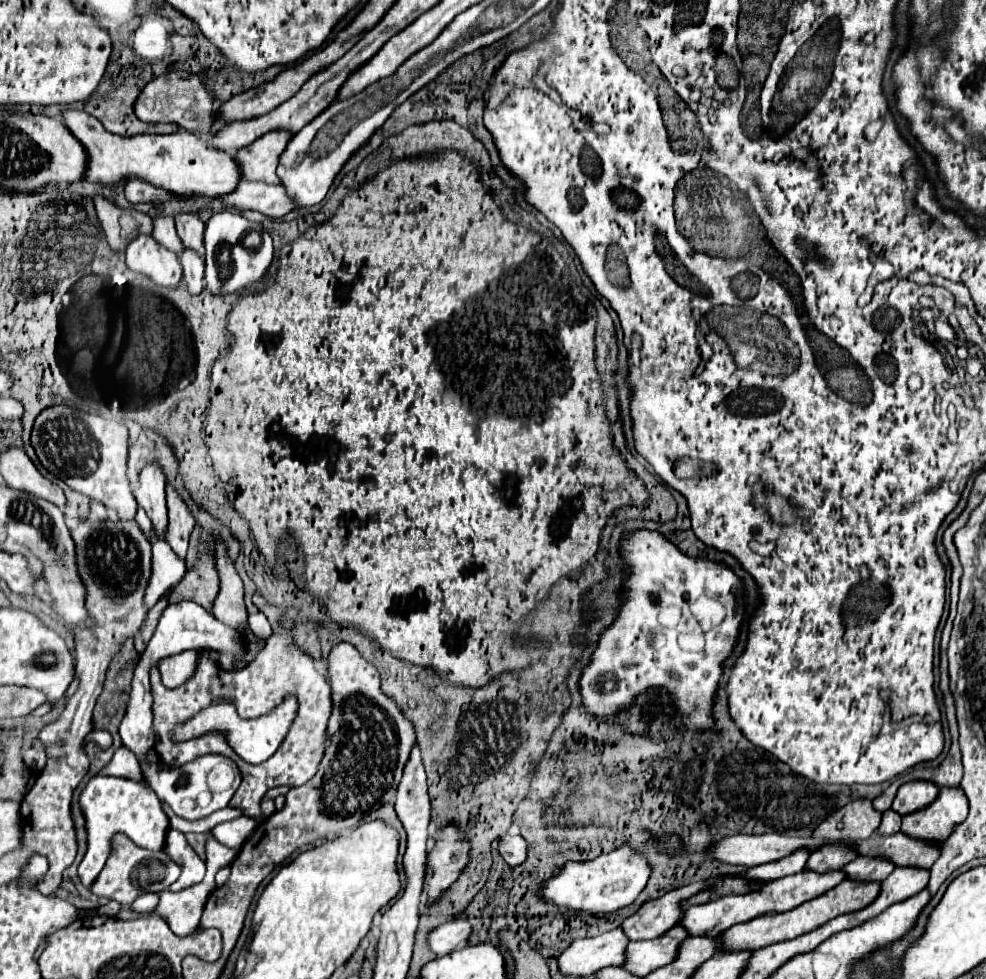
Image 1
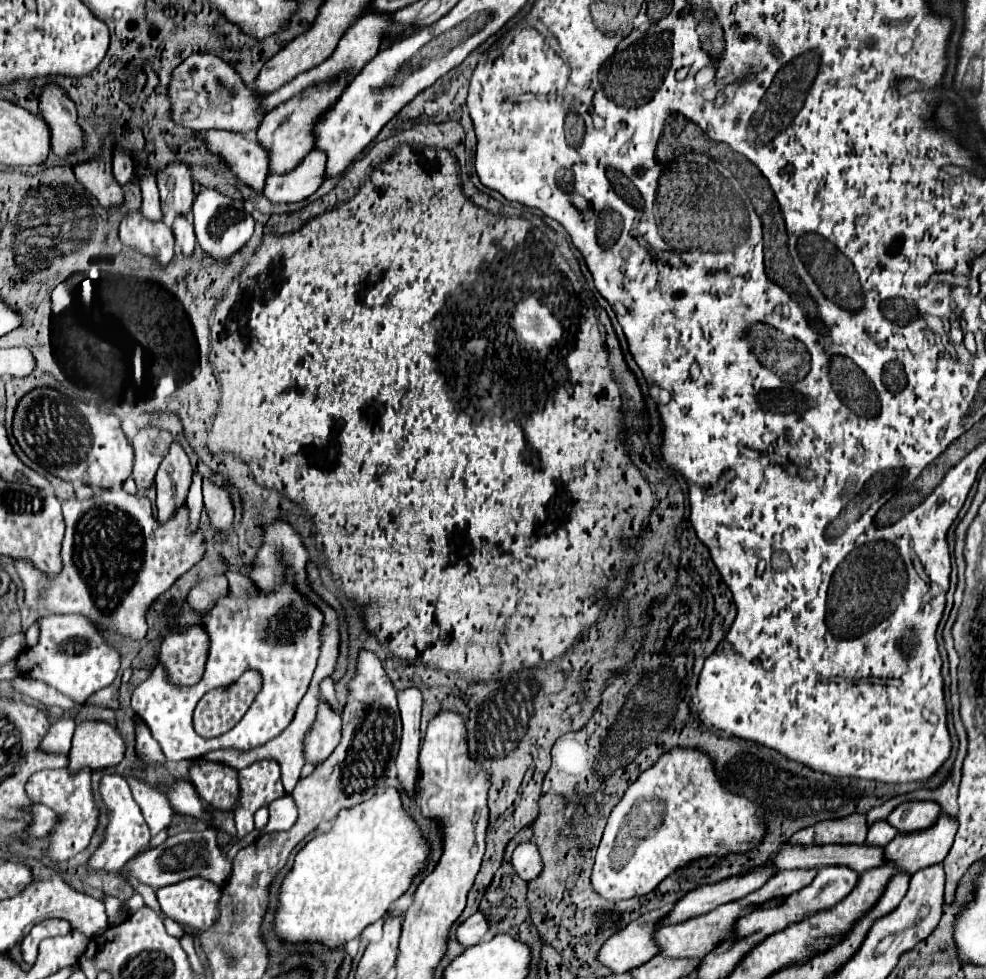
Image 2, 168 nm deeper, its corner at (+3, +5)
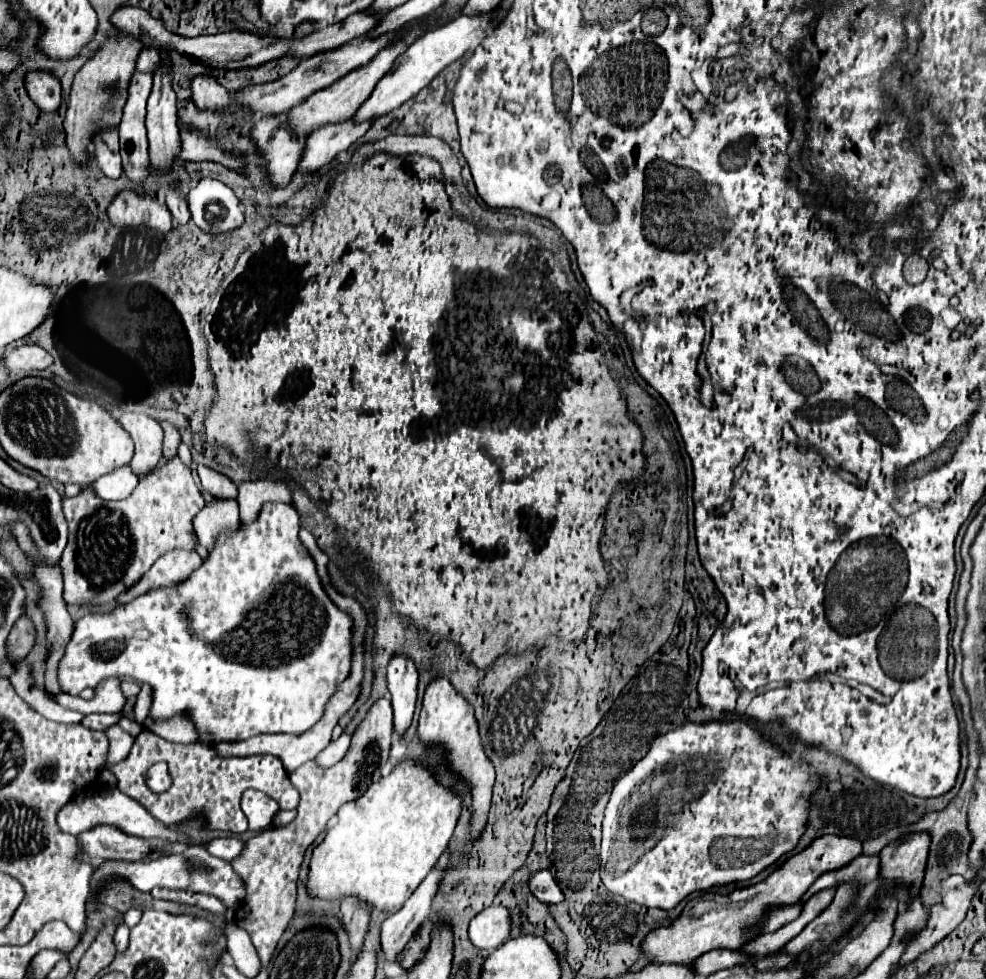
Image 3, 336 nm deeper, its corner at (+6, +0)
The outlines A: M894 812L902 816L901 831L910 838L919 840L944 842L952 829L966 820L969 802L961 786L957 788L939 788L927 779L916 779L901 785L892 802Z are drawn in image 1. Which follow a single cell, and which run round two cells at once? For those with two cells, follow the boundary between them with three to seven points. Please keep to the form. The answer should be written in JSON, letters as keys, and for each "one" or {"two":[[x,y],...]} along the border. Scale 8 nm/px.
{"A":{"two":[[939,788],[934,800],[924,807],[916,811],[907,812],[902,816]]}}

